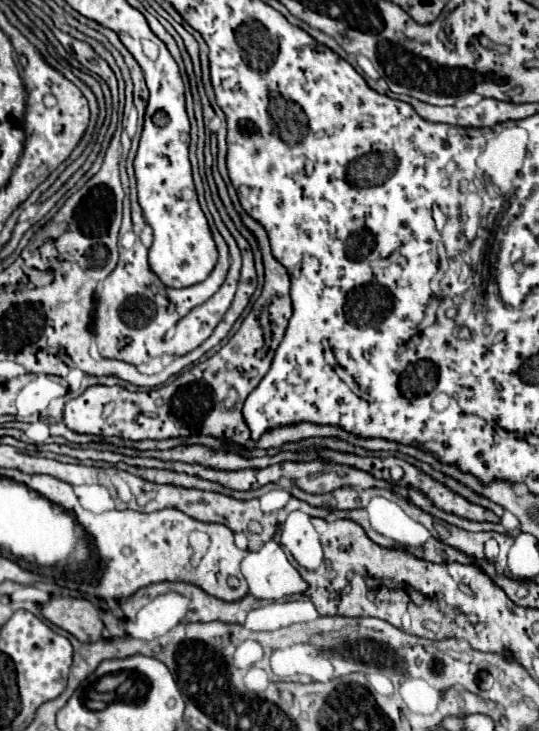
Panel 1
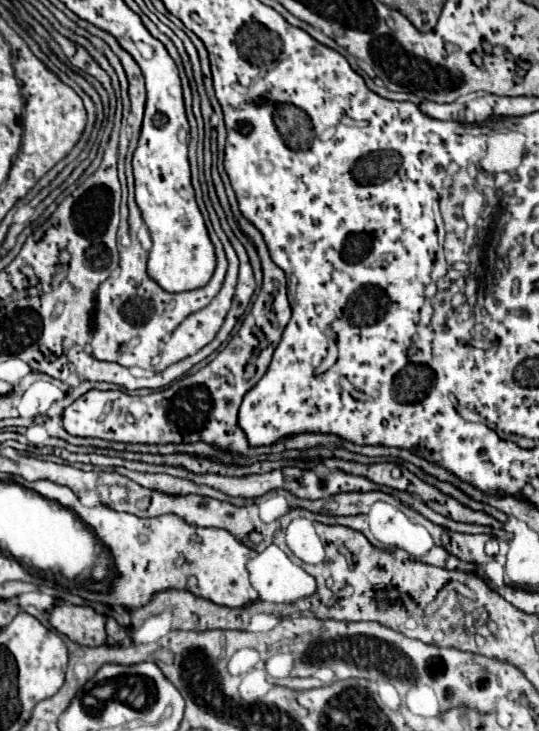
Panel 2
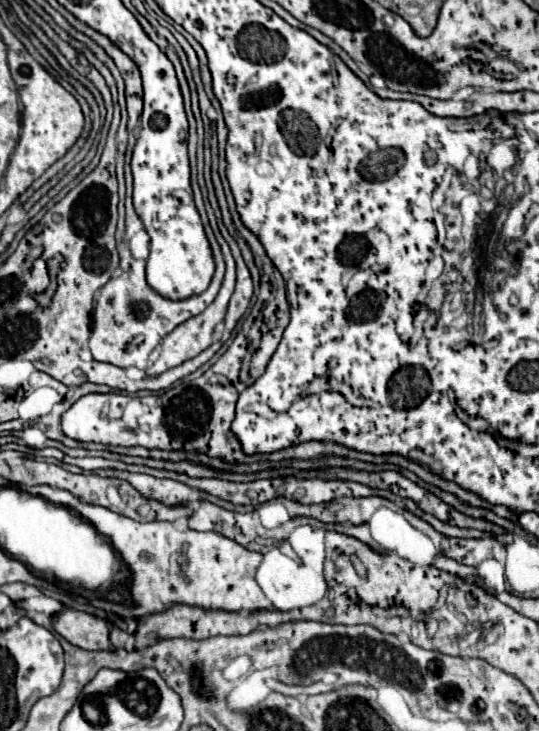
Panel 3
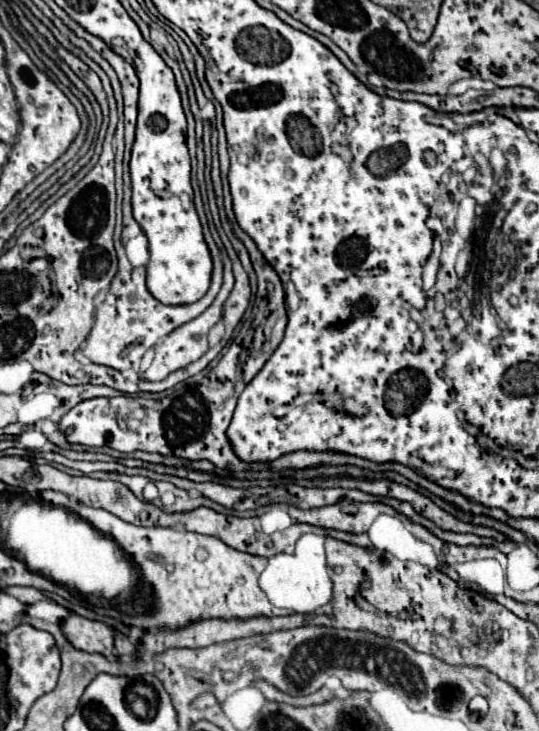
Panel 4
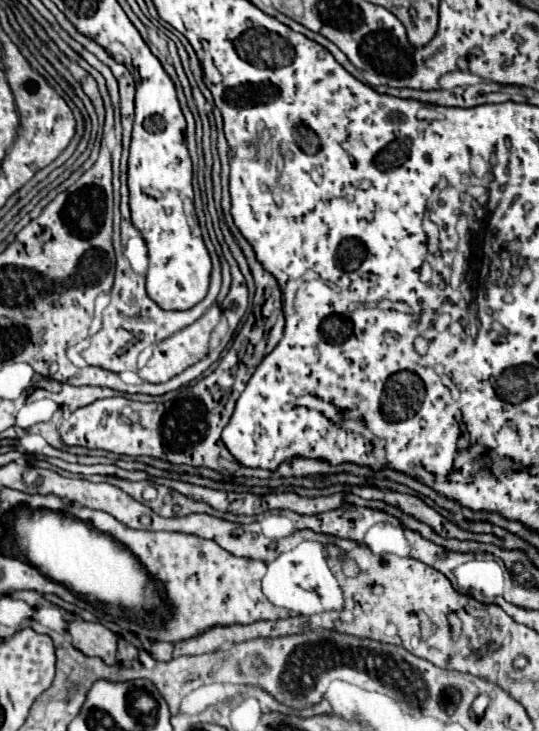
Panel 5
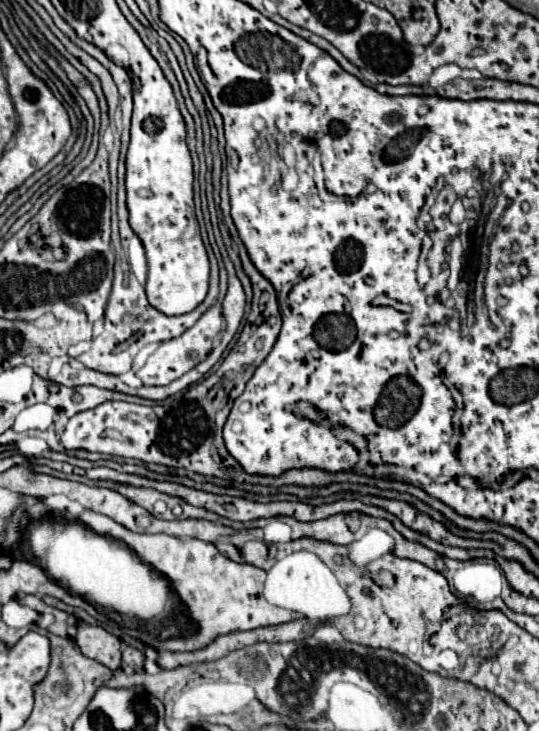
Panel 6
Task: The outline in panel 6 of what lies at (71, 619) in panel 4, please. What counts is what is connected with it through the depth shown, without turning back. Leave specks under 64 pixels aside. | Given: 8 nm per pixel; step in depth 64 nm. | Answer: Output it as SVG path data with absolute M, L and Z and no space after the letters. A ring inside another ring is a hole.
M80 622L76 626L74 642L84 656L98 660L110 670L120 668L120 640L114 634L106 632L102 626Z

